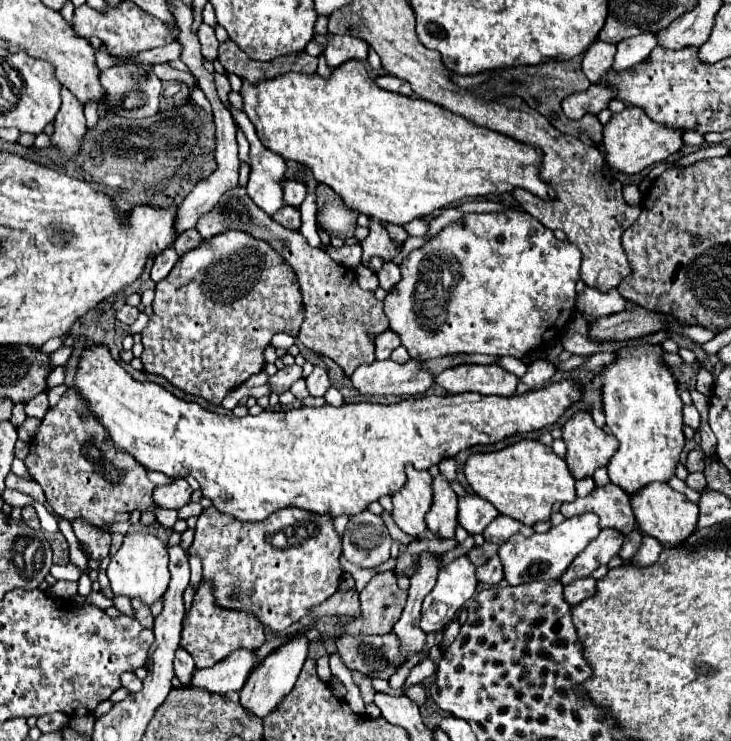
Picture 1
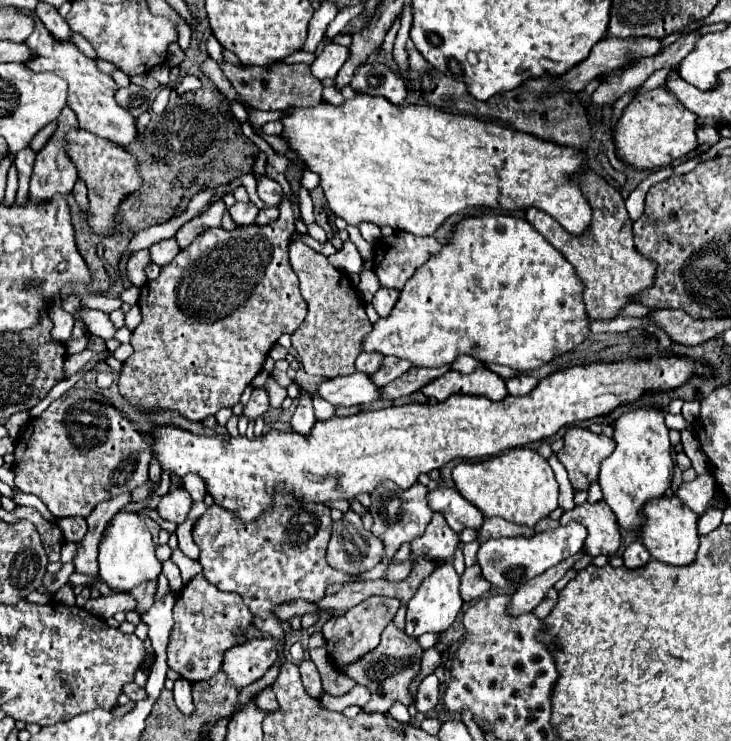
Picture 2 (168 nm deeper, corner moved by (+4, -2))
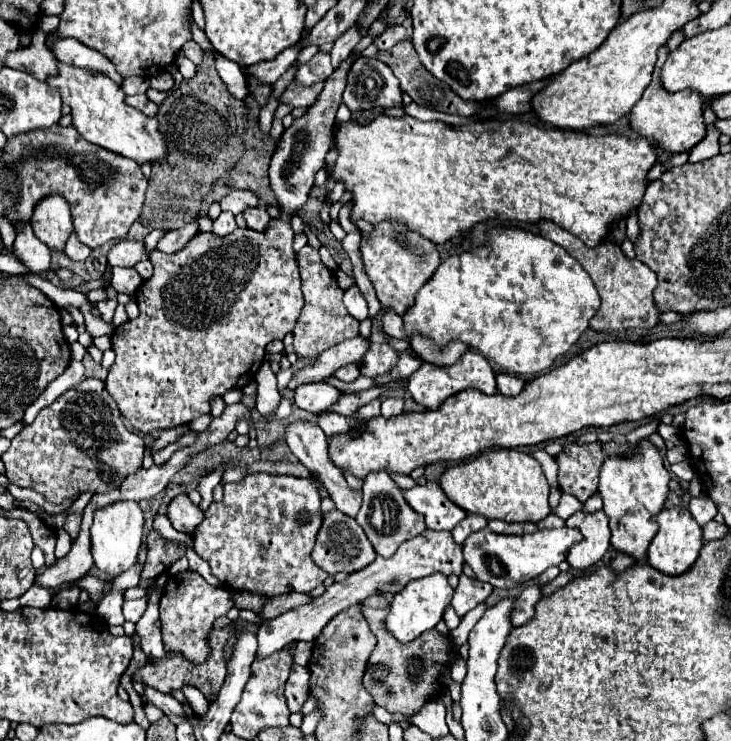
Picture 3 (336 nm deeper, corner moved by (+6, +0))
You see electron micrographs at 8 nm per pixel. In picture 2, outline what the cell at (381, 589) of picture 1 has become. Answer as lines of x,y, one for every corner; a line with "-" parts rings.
371,596
367,600
363,600
361,604
357,604
355,608
347,610
345,616
339,618
329,618
323,624
323,636
327,642
327,652
329,658
333,662
333,666
337,670
345,670
349,666
349,662
355,662
359,658
363,658
367,652
371,652
373,648
377,648
379,644
379,636
383,632
383,628
391,622
391,618
395,616
399,608
399,600
391,600
385,596

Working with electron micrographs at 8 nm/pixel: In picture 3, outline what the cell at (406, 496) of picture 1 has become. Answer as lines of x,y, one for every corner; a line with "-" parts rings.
385,472
369,474
369,478
365,478
365,482
363,482
363,506
361,506
355,520
365,530
375,552
383,558
393,556
395,550
401,546
401,542
405,542
405,540
409,540
415,534
421,534
425,530
425,520
421,518
421,514
417,514
407,504
407,500
403,498
403,490

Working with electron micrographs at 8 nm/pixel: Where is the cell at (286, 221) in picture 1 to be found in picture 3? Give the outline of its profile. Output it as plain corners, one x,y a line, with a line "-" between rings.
255,206
255,208
245,210
245,222
253,230
265,230
271,222
271,216
263,206

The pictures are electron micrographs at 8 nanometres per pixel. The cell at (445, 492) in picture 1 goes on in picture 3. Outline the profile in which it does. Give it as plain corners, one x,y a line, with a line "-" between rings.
425,530
423,534
409,538
401,544
401,548
391,556
391,558
381,558
377,556
369,566
365,566
359,572
353,572
347,580
335,582
325,590
323,596
315,598
313,602
301,606
299,610
289,610
267,624
263,624
257,632
259,638
259,648
257,648
257,658
267,658
269,654
281,650
285,644
293,640
315,640
321,630
327,626
327,622
339,614
341,610
359,604
363,598
377,594
377,592
401,592
411,580
431,576
435,572
443,572
445,576
449,574
461,574
463,566
463,552
461,546
453,540
451,532
437,532
437,530

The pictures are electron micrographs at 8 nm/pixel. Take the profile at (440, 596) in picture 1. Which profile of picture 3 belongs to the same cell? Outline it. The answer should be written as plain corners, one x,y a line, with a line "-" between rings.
437,572
433,576
427,578
419,578
409,582
409,586
405,586
405,590
397,592
393,598
393,604
389,606
389,616
387,616
387,626
389,632
399,640
399,642
411,642
415,640
421,632
435,628
441,620
445,610
451,606
451,598
453,598
453,588
447,582
447,576

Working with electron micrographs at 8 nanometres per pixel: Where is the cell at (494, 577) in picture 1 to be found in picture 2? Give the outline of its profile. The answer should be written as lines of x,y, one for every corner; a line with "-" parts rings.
477,564
471,568
465,568
465,572
461,576
461,596
465,602
481,598
483,594
489,592
489,588
491,588
491,584
481,576
481,570

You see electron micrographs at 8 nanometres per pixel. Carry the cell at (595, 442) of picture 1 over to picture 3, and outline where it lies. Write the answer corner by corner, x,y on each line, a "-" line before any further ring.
571,442
563,446
563,452
555,458
559,464
561,490
585,502
591,494
597,492
603,458
611,454
625,454
627,450
629,450
627,444
617,442
593,442
593,444

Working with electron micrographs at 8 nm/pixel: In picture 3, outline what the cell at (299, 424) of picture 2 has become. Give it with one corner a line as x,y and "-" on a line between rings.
295,420
287,426
285,430
285,442
291,448
291,452
299,458
301,464
305,464
311,472
315,472
319,476
319,480
325,484
325,488
329,490
337,510
341,510
347,516
357,516
359,508
361,508
361,492
353,492
347,482
345,476
337,470
337,466
333,466
331,458
327,456
327,442
325,442
325,432
319,428
319,424
315,422
307,422
307,420

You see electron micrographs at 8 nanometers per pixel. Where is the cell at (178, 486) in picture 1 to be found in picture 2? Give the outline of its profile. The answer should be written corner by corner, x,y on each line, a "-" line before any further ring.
177,488
177,490
169,490
169,494
163,496
163,500
159,502
157,514
165,520
171,520
175,524
183,524
189,516
191,510
191,496
185,488

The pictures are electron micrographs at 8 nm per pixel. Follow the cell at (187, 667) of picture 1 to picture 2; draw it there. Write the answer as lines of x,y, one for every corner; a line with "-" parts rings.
175,680
173,696
175,696
175,704
183,712
183,716
191,716
191,712
195,710
193,700
191,700
191,684
187,680

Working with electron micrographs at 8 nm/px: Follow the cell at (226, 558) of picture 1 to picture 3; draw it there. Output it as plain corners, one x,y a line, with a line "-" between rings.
263,472
249,474
239,482
225,484
223,500
209,506
209,510
205,512
205,520
193,534
195,552
209,562
211,574
219,580
221,586
229,590
253,592
265,598
289,592
311,592
329,576
311,560
311,550
323,522
319,502
321,496
317,492
317,482
311,478
271,476

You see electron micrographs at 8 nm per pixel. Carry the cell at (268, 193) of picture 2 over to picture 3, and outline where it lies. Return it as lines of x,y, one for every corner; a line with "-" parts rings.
233,190
225,198
221,198
221,208
229,210
233,214
239,214
245,208
257,206
257,204
259,204
259,196
255,192
251,192
251,190

